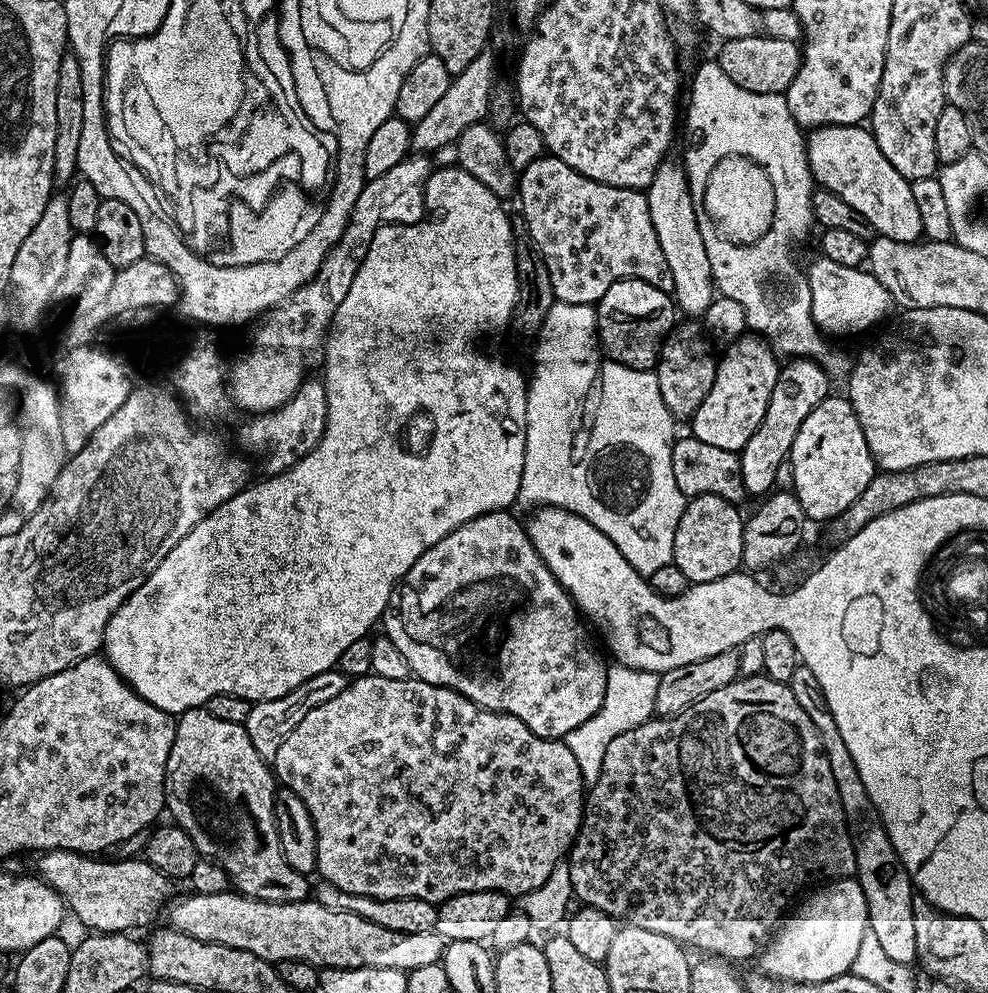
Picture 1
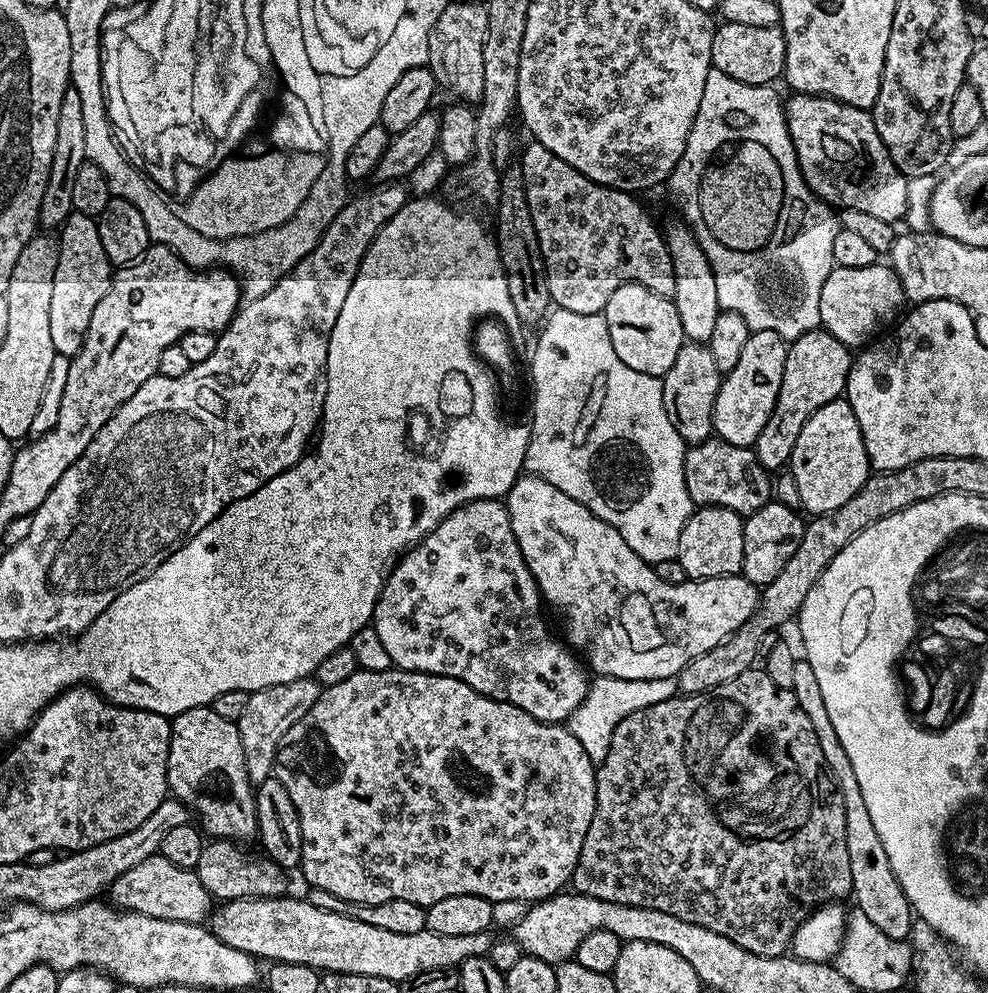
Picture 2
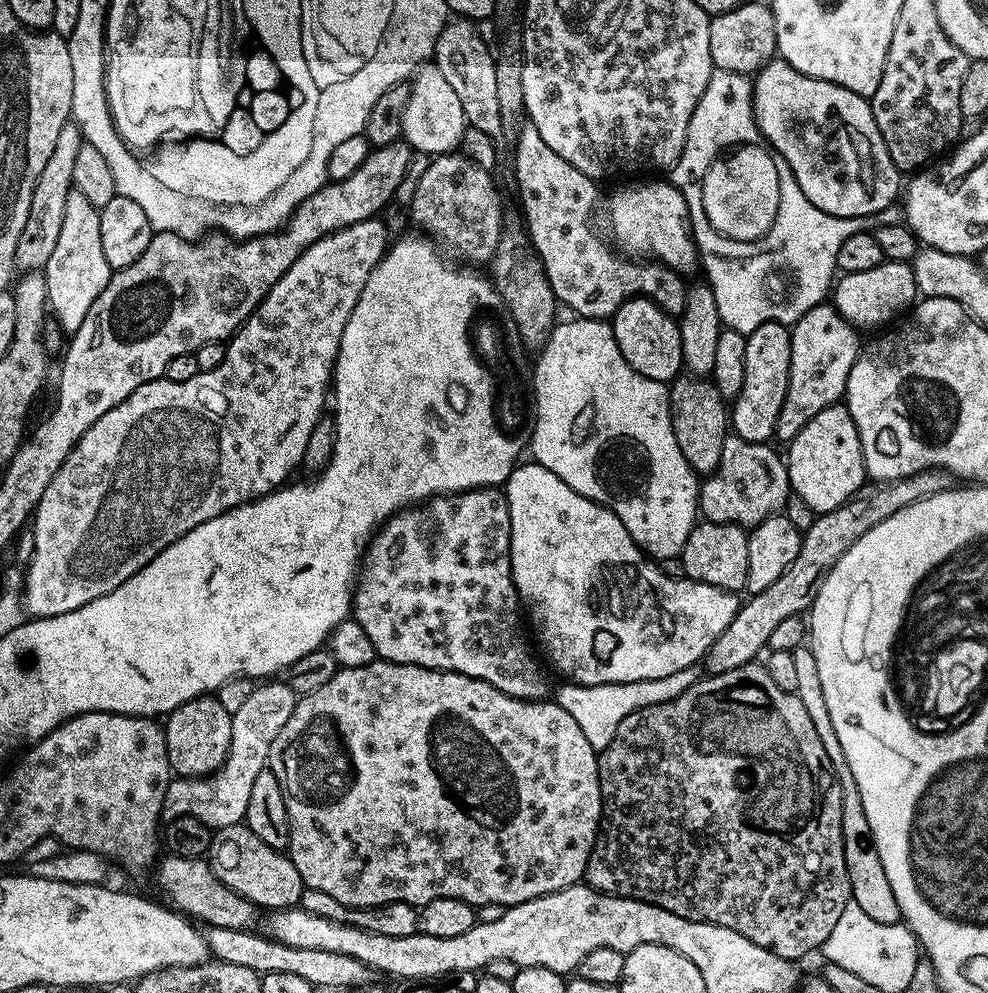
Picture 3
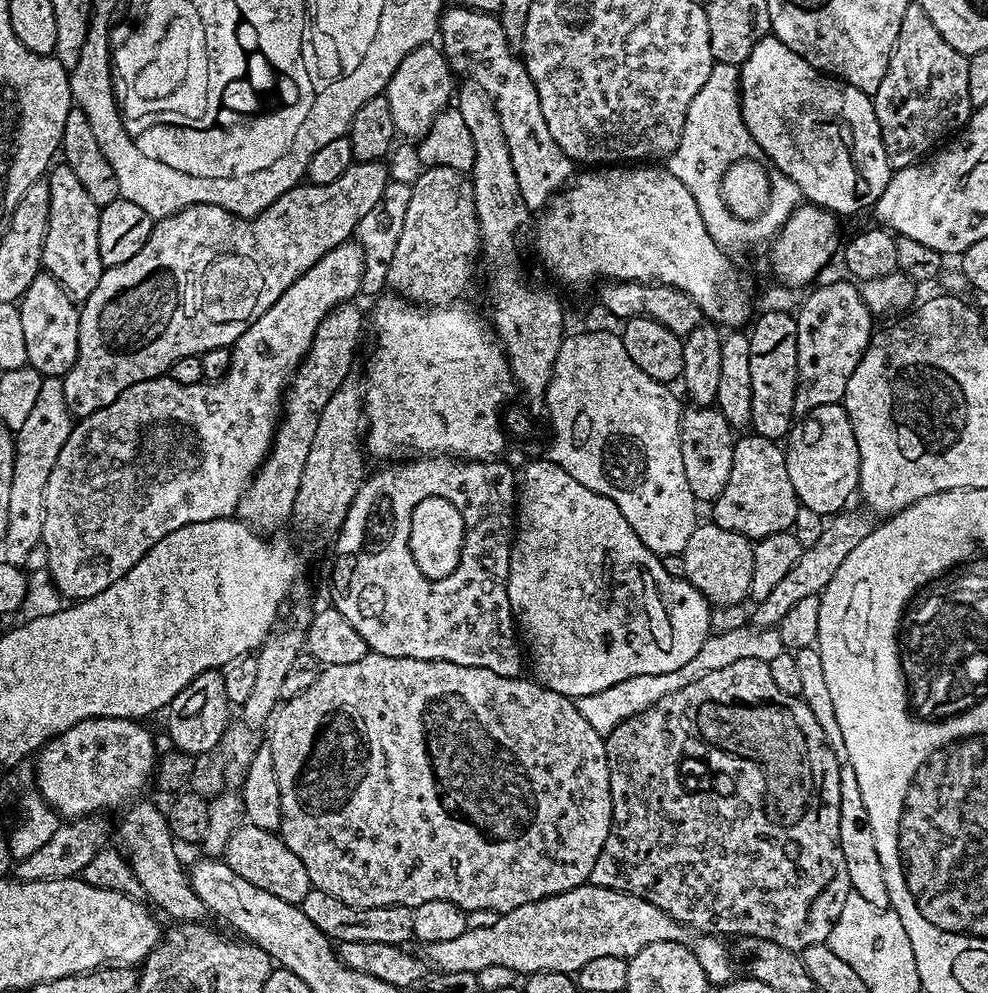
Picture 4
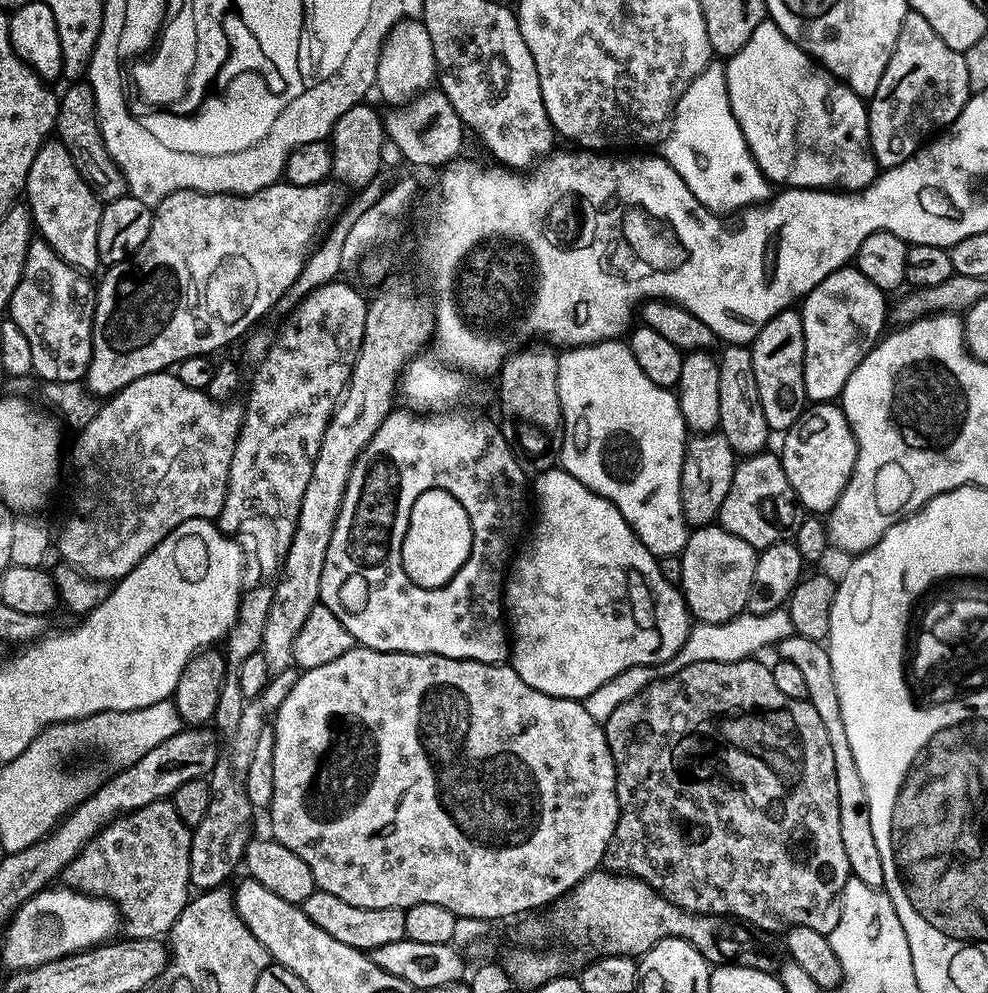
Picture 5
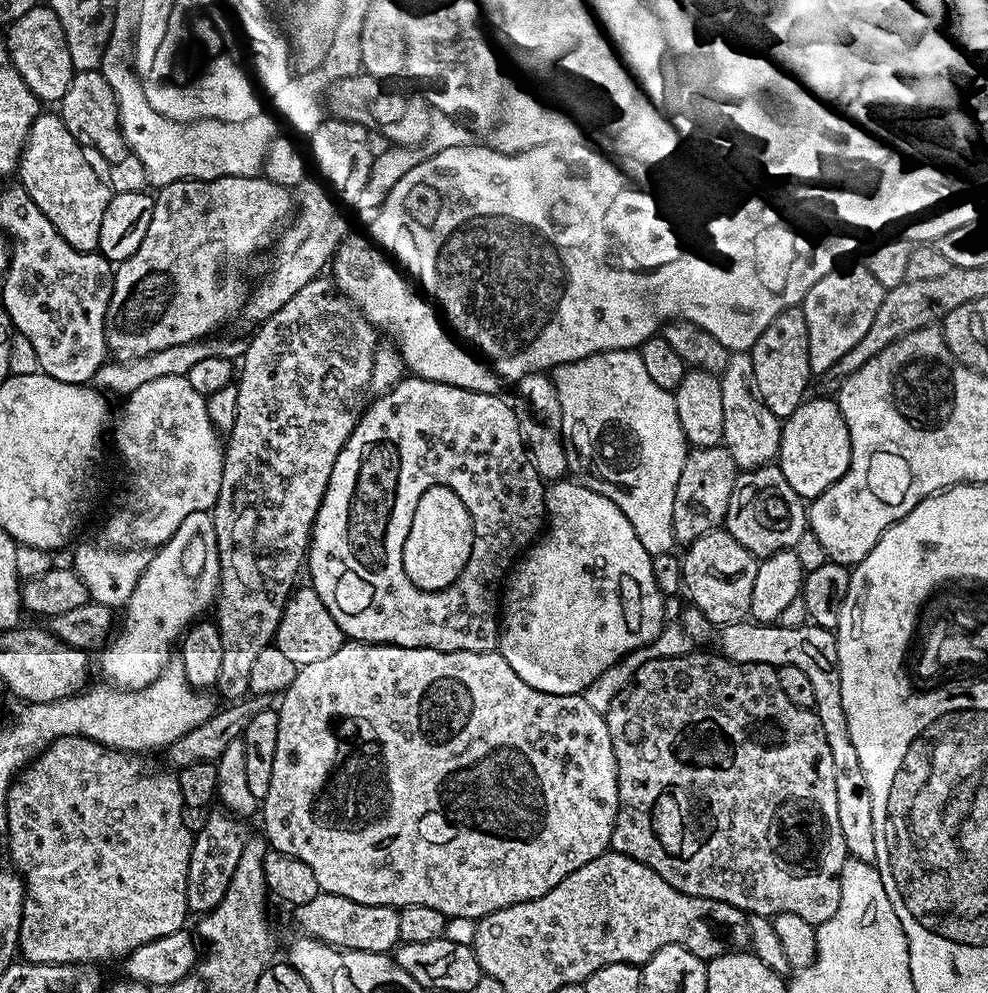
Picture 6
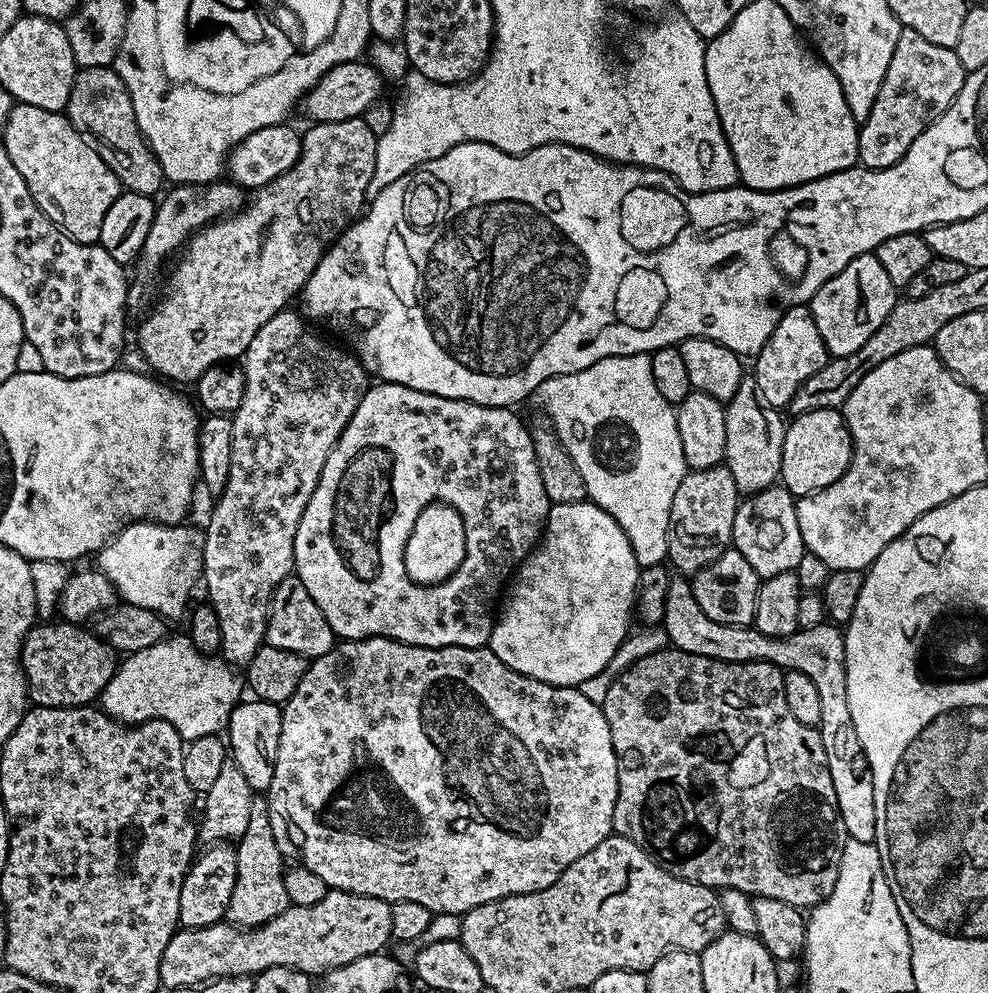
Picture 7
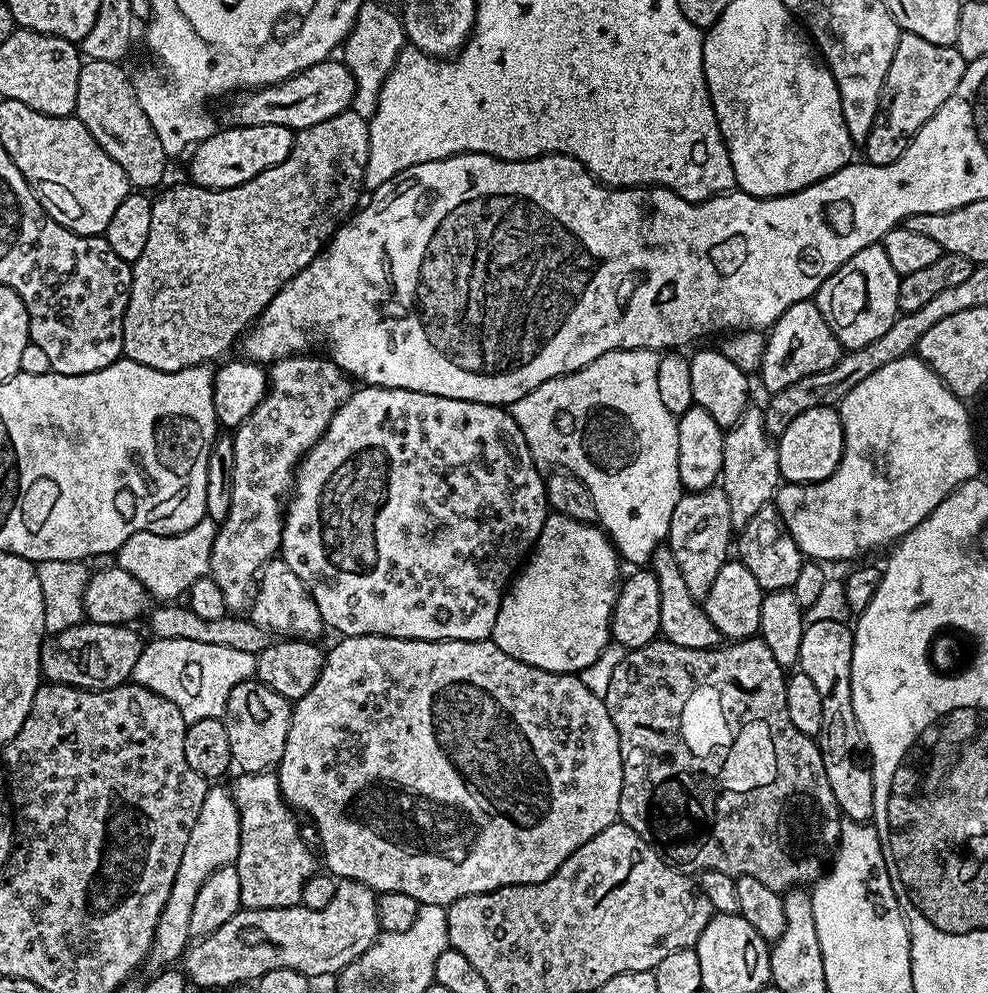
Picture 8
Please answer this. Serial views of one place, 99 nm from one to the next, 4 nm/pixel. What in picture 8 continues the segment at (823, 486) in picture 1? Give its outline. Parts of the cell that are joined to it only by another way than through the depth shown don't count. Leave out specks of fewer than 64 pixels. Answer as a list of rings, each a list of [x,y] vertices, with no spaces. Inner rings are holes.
[[[835,407],[815,408],[806,410],[806,414],[798,414],[790,426],[778,438],[778,462],[780,475],[790,484],[817,484],[819,480],[826,479],[840,464],[844,453],[844,427],[840,421],[840,413]]]

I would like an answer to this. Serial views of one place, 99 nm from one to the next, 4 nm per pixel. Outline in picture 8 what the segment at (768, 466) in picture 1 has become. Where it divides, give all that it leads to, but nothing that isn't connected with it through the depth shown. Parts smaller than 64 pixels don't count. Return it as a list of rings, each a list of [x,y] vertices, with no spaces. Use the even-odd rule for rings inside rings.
[[[879,243],[858,250],[854,258],[847,260],[833,276],[822,282],[814,299],[818,310],[822,310],[822,318],[826,318],[830,330],[834,330],[841,349],[861,348],[890,330],[900,312],[898,290],[901,279],[901,275],[890,266],[883,243]]]

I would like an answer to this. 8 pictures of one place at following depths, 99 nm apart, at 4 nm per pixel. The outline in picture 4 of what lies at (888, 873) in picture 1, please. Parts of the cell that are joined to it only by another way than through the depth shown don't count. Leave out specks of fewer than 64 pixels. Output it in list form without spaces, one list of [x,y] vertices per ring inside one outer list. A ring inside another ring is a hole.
[[[815,647],[802,648],[795,653],[798,671],[802,677],[802,699],[810,706],[810,714],[818,718],[822,734],[838,758],[838,778],[840,779],[840,845],[842,858],[846,858],[846,874],[852,883],[851,891],[858,893],[870,906],[884,910],[889,907],[886,878],[878,850],[874,846],[874,834],[870,830],[870,814],[866,814],[866,802],[862,802],[862,786],[858,786],[858,774],[846,754],[846,742],[842,739],[842,726],[838,726],[838,714],[834,714],[834,702],[826,687],[826,674],[822,671],[822,658]]]

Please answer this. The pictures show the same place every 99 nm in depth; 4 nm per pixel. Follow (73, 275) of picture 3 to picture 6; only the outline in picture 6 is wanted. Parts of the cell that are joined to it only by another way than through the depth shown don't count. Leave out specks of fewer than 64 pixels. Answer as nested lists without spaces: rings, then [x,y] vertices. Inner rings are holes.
[[[41,114],[30,126],[28,137],[24,140],[24,149],[20,151],[18,165],[19,187],[24,188],[34,206],[38,206],[38,210],[42,210],[46,218],[50,218],[54,230],[58,230],[58,234],[62,234],[62,238],[66,238],[66,242],[70,242],[70,246],[74,246],[74,250],[79,252],[94,252],[99,249],[98,230],[102,230],[102,214],[106,214],[110,195],[109,185],[102,179],[101,173],[99,176],[92,169],[87,155],[89,156],[89,153],[77,142],[74,134],[66,130],[59,115]]]

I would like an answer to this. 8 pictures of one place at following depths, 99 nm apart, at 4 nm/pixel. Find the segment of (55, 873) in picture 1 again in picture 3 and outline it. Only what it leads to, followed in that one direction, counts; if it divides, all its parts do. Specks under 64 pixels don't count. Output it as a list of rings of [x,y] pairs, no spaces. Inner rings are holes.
[[[165,855],[165,860],[159,861],[160,869],[156,872],[156,880],[160,883],[160,888],[169,896],[171,907],[175,911],[191,918],[193,921],[199,922],[201,925],[222,926],[223,928],[248,928],[251,920],[258,915],[258,909],[244,896],[240,896],[234,890],[230,890],[230,886],[226,886],[222,882],[218,882],[218,878],[214,874],[214,870],[209,866],[207,859],[201,858],[182,858],[181,856]]]

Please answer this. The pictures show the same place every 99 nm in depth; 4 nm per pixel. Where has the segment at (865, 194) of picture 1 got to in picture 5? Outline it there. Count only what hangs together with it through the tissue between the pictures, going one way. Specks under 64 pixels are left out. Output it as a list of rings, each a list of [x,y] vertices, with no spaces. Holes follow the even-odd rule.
[[[765,18],[758,26],[758,30],[754,30],[754,34],[750,34],[750,42],[746,42],[746,46],[742,46],[742,50],[738,50],[738,54],[727,57],[724,77],[728,87],[730,106],[734,110],[734,118],[738,122],[738,126],[746,138],[748,149],[751,150],[752,157],[756,159],[756,165],[762,170],[762,174],[773,185],[784,188],[823,188],[859,192],[862,188],[869,188],[876,181],[878,165],[868,141],[868,110],[865,101],[858,94],[854,94],[854,90],[847,88],[841,80],[837,80],[827,68],[817,64],[790,38],[786,38],[786,34],[782,34],[782,30],[778,30],[778,26],[770,18]]]

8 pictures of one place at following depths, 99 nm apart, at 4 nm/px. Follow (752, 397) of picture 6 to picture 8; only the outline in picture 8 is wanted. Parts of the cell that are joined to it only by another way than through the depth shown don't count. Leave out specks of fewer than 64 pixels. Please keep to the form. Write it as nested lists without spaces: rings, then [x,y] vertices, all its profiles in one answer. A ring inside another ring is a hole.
[[[750,406],[738,418],[733,428],[724,433],[722,470],[718,481],[730,502],[730,522],[733,529],[742,530],[758,510],[769,507],[782,483],[778,444],[769,436],[764,425],[764,413],[759,407]]]

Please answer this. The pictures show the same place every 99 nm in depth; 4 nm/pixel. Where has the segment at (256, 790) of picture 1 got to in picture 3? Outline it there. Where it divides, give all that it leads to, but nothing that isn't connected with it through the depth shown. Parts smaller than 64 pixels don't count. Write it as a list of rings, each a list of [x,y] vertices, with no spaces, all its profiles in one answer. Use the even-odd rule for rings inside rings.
[[[212,694],[194,698],[167,713],[162,727],[168,747],[168,766],[177,777],[211,776],[219,773],[230,750],[232,729],[232,713],[222,706],[220,699]]]

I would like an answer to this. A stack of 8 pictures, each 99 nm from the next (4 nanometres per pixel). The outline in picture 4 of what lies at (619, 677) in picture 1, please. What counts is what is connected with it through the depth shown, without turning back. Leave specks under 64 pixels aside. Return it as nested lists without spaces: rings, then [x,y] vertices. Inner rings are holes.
[[[747,627],[728,628],[725,632],[718,633],[717,636],[716,633],[709,635],[702,650],[698,650],[698,654],[694,654],[694,658],[690,658],[690,662],[686,662],[686,666],[681,666],[679,670],[670,670],[670,674],[638,674],[634,678],[626,678],[626,682],[614,682],[614,686],[606,686],[606,690],[598,690],[598,694],[575,697],[578,714],[582,714],[582,718],[586,718],[586,722],[590,722],[590,726],[594,726],[594,730],[598,730],[600,736],[607,738],[619,724],[626,722],[626,718],[646,710],[654,702],[658,702],[658,698],[666,698],[666,694],[674,694],[674,690],[682,690],[682,686],[694,682],[702,674],[710,674],[710,670],[722,670],[722,666],[730,666],[730,662],[738,662],[742,658],[754,658],[767,662],[778,658],[778,654],[785,651],[784,643],[776,628]]]

